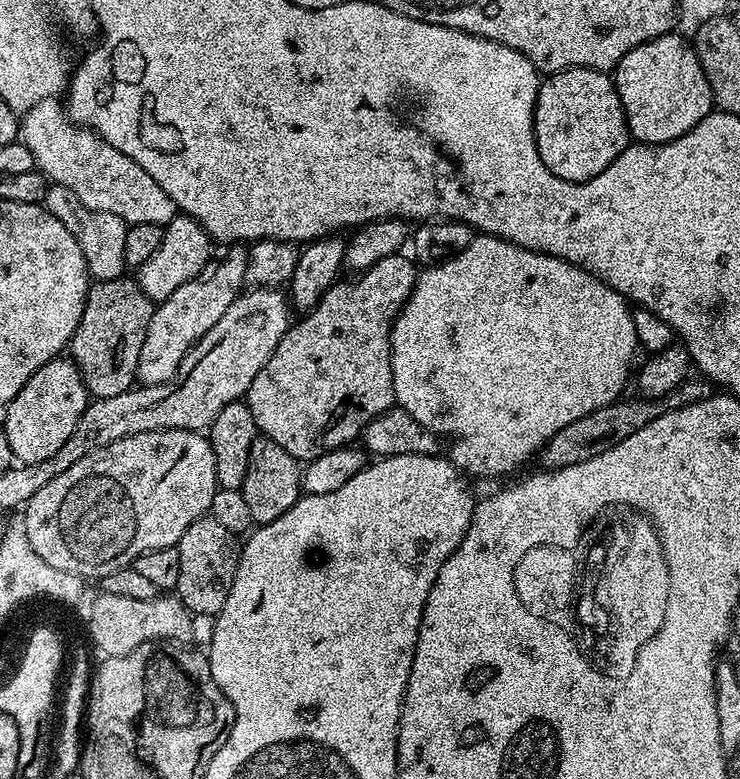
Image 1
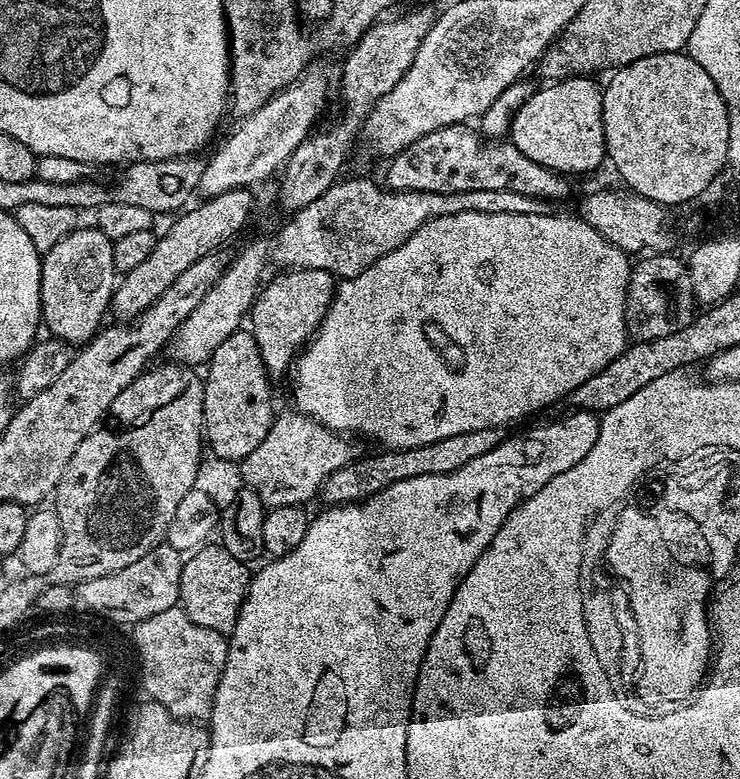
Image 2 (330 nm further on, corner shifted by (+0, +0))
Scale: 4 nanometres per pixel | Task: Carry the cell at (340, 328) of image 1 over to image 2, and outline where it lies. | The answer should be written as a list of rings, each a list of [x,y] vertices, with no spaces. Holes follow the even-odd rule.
[[[299,266],[284,270],[272,281],[265,283],[260,288],[256,300],[250,311],[250,331],[254,342],[258,342],[258,354],[262,354],[262,362],[266,366],[269,377],[277,378],[291,369],[295,359],[300,355],[305,344],[312,338],[313,332],[322,322],[326,310],[332,301],[332,295],[336,293],[337,277],[330,275],[326,270],[314,270],[313,268],[301,268]]]

